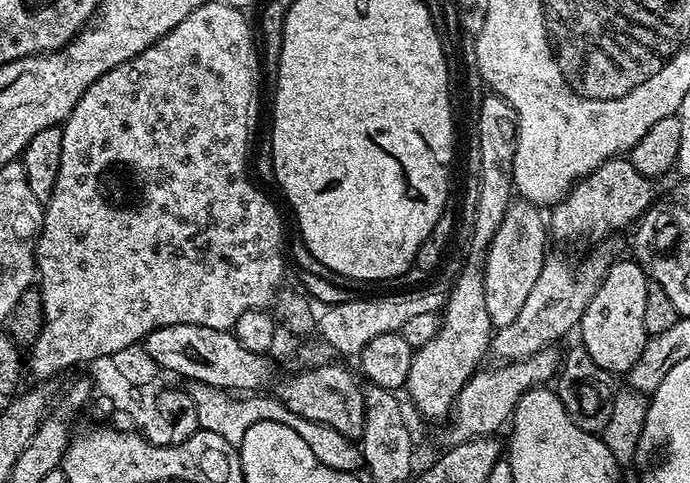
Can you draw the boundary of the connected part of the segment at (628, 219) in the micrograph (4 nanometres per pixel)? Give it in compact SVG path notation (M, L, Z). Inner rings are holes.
M617 158L602 162L571 188L557 204L550 208L550 236L553 241L565 240L576 244L579 240L600 240L619 228L635 225L640 217L653 207L656 188L649 177L633 166L631 159Z

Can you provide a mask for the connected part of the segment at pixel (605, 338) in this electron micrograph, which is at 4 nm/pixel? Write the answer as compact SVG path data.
M635 259L615 260L609 263L604 279L596 287L594 298L586 306L578 325L579 343L602 366L613 374L627 374L642 358L642 350L648 341L646 330L646 294L650 277L640 269Z

